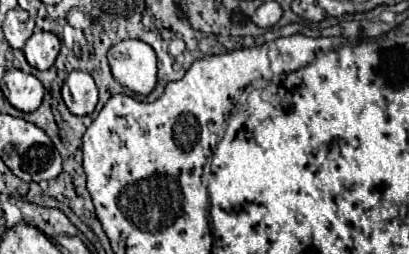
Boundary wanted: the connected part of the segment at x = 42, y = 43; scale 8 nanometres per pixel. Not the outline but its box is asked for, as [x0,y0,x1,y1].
[22,30,60,70]

